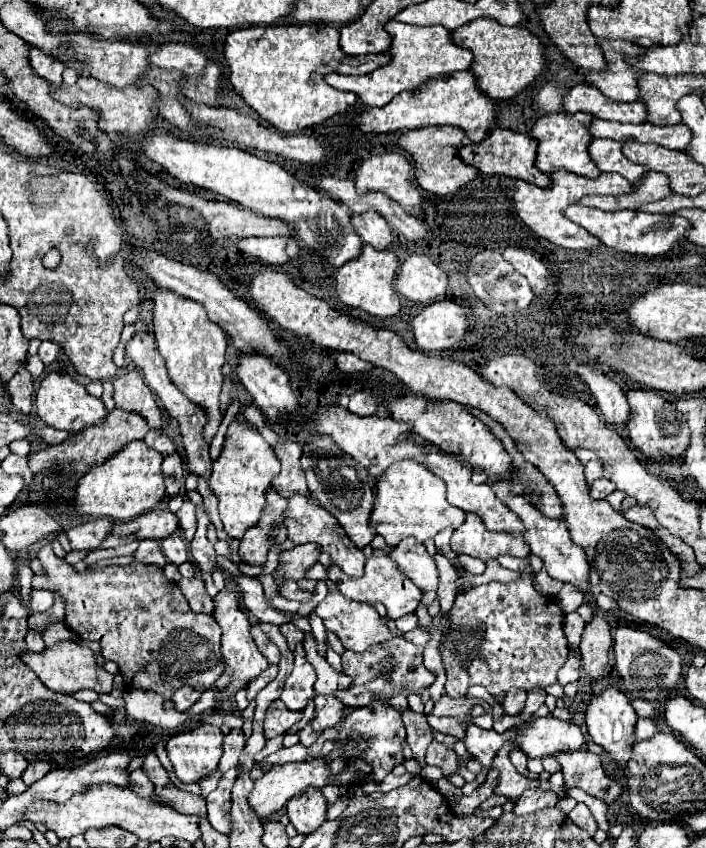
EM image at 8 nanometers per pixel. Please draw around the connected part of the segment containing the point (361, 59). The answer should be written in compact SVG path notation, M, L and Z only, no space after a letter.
M325 23L309 25L261 25L229 33L225 41L225 59L231 69L231 85L265 121L283 133L295 133L317 125L351 109L359 97L349 91L337 91L325 81L325 75L337 71L345 75L365 75L391 61L391 53L345 55L339 45L339 31Z

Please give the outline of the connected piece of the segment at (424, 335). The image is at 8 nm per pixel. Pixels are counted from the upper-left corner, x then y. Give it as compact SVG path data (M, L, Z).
M437 301L427 305L413 319L417 347L423 351L443 351L459 345L467 335L469 323L465 307L455 301Z

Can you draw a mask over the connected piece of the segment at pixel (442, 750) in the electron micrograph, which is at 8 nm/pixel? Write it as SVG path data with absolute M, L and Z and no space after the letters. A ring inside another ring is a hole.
M435 739L429 743L425 761L427 761L427 765L441 767L445 777L447 777L449 773L455 773L455 771L457 771L457 755L455 755L455 751L453 751L451 747L447 747L447 745L435 741Z

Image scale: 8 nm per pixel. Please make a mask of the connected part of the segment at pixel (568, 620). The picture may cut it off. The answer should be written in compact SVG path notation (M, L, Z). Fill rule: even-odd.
M569 613L565 615L565 635L567 635L567 643L571 649L577 651L579 647L579 639L581 639L581 631L583 631L585 621L581 619L579 613Z

